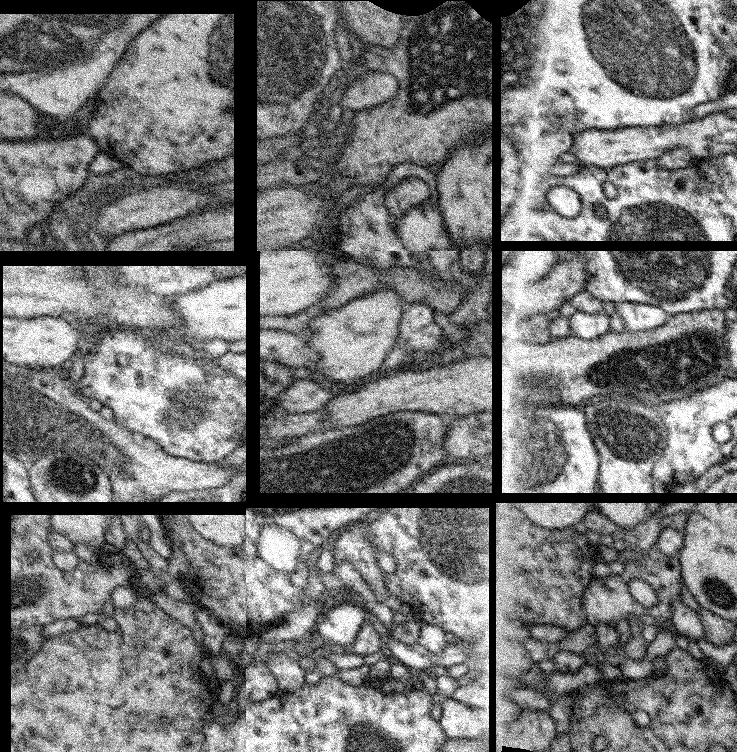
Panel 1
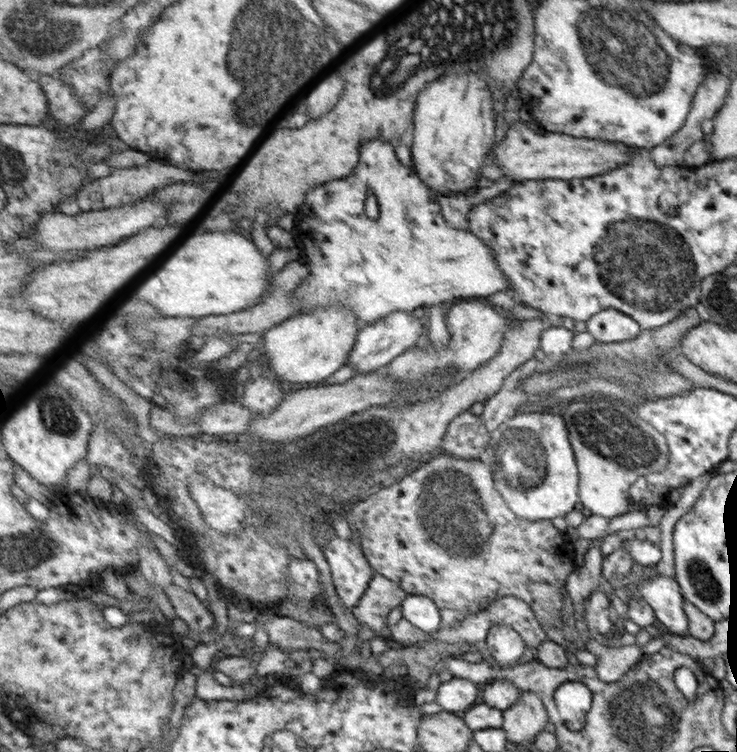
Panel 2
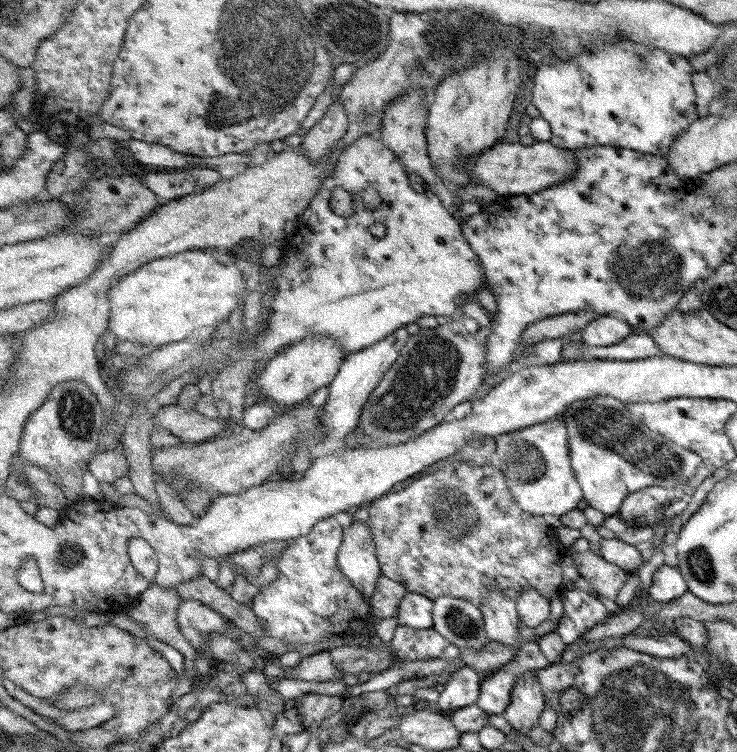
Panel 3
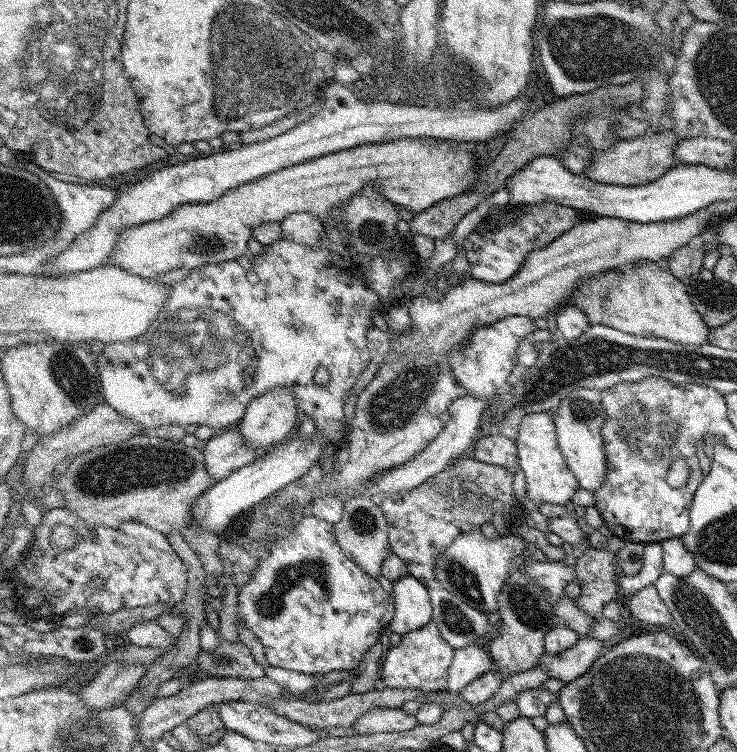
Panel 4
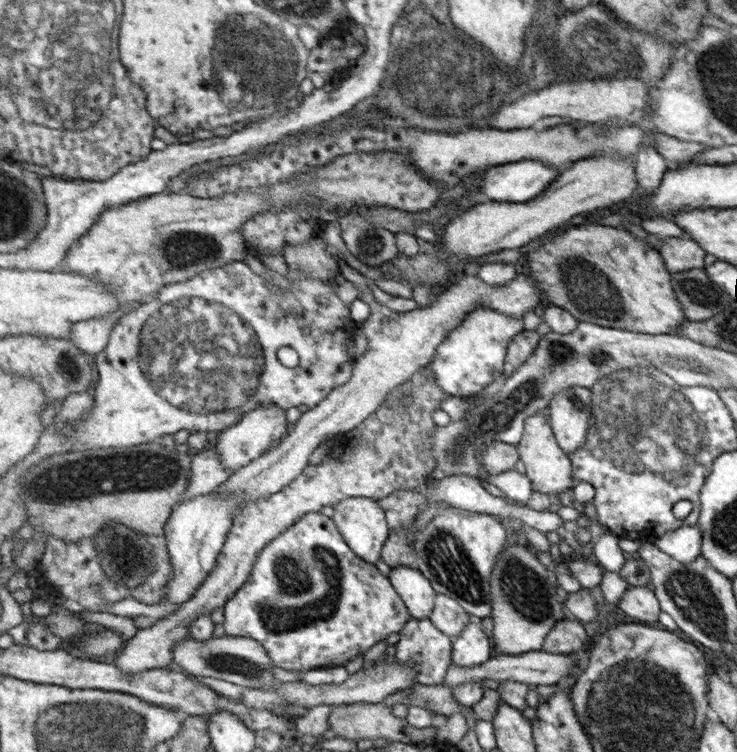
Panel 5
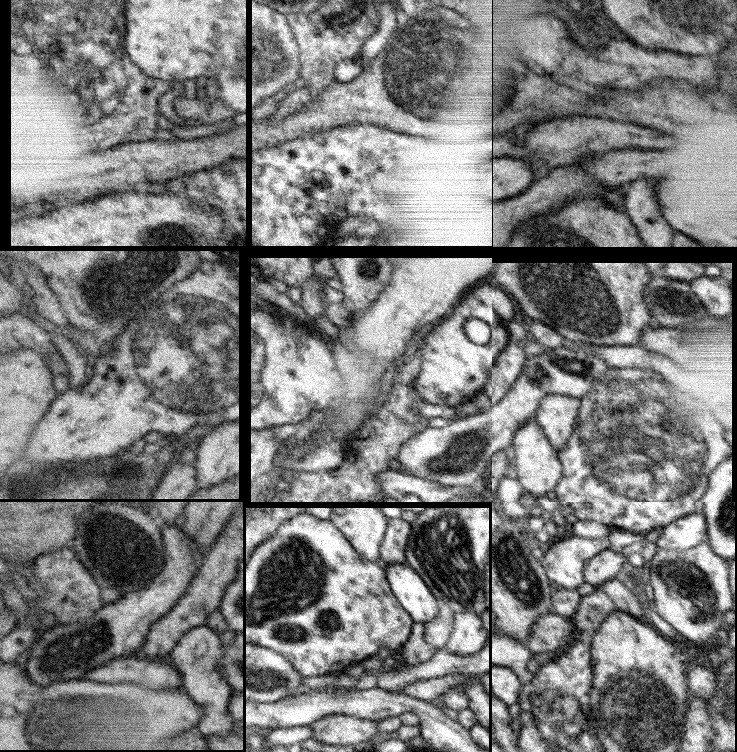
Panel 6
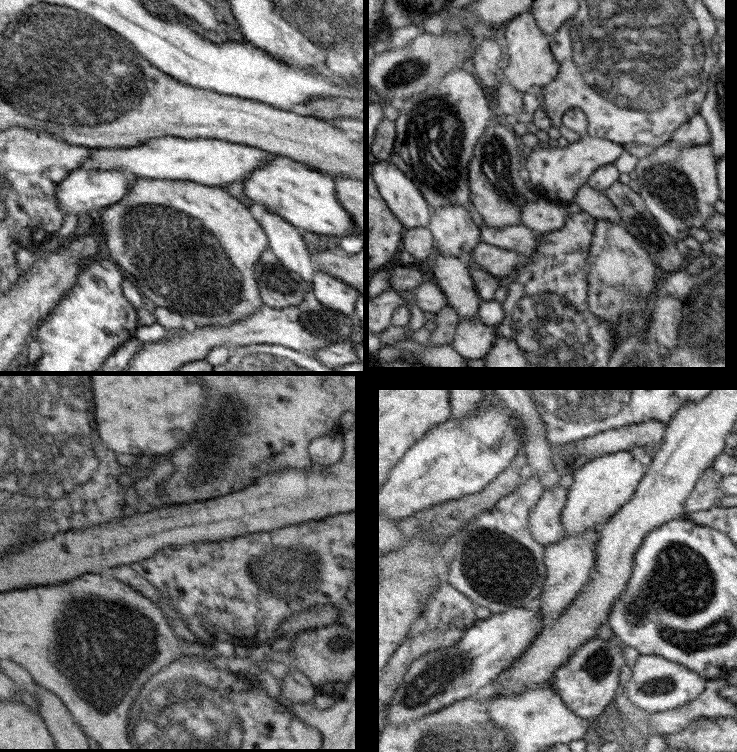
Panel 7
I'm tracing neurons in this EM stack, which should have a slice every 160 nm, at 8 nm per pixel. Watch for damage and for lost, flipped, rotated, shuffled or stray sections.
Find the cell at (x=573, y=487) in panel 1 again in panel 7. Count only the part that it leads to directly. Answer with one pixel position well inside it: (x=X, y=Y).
(x=528, y=63)

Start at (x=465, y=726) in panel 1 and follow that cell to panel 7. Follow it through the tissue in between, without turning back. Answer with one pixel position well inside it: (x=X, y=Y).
(x=456, y=235)

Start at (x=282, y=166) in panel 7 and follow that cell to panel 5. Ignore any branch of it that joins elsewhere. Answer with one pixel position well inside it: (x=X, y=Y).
(x=733, y=235)

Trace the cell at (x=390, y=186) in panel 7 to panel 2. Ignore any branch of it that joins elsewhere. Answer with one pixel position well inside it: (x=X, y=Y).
(x=419, y=609)

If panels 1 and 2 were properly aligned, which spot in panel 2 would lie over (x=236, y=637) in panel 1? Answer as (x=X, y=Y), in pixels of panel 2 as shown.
(x=220, y=608)

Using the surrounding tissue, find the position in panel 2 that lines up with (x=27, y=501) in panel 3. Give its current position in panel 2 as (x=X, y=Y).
(x=9, y=481)

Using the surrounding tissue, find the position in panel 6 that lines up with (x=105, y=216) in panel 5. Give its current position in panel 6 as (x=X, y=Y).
(x=115, y=211)

